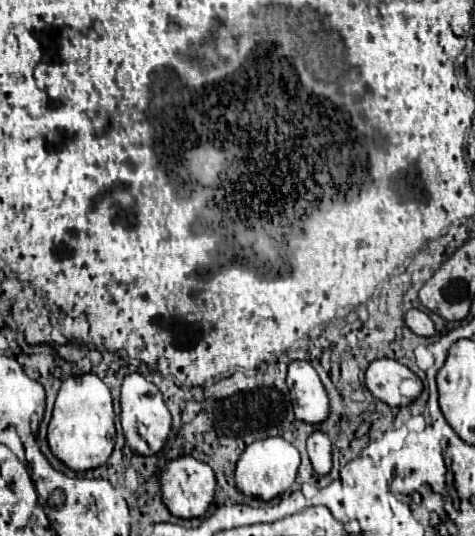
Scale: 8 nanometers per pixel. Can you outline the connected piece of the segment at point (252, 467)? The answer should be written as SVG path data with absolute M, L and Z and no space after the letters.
M267 437L263 441L251 443L239 457L235 469L235 485L241 493L255 499L273 499L285 493L293 483L299 469L299 451L283 437Z

